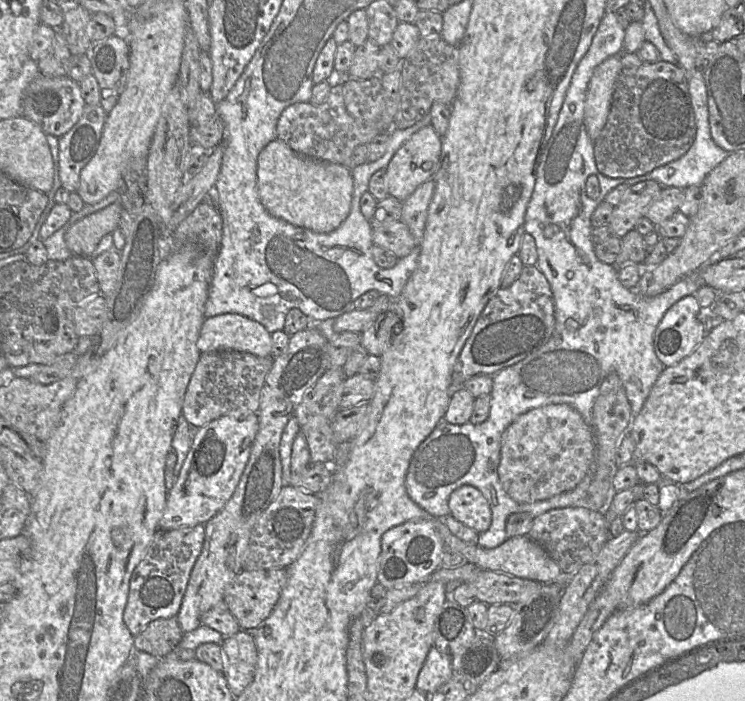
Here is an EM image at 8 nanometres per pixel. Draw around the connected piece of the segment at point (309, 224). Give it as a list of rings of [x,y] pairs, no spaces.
[[[269,142],[257,158],[257,189],[268,213],[294,226],[318,233],[338,228],[351,209],[354,182],[352,169],[314,160],[294,152],[285,142]]]

